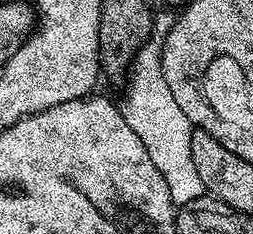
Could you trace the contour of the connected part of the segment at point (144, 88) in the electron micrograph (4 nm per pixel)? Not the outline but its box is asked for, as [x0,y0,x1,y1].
[120,38,206,206]

